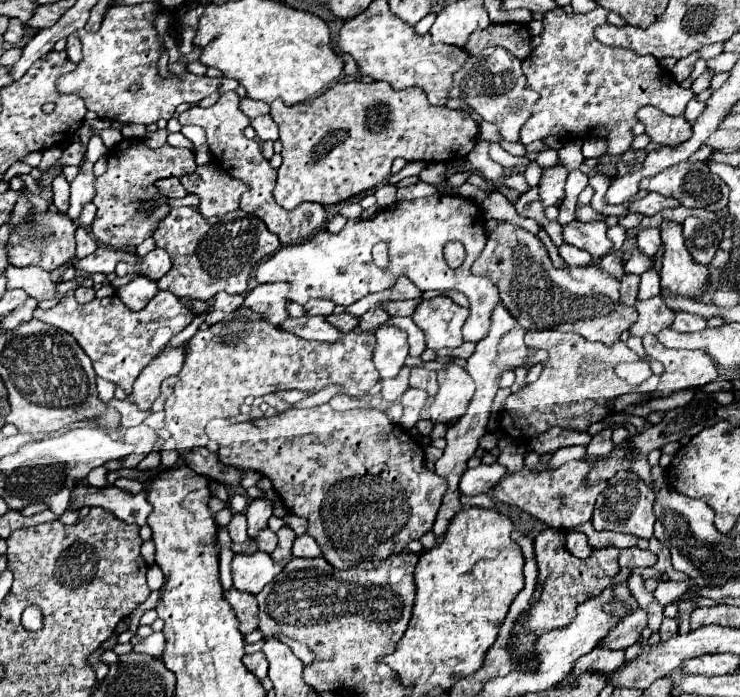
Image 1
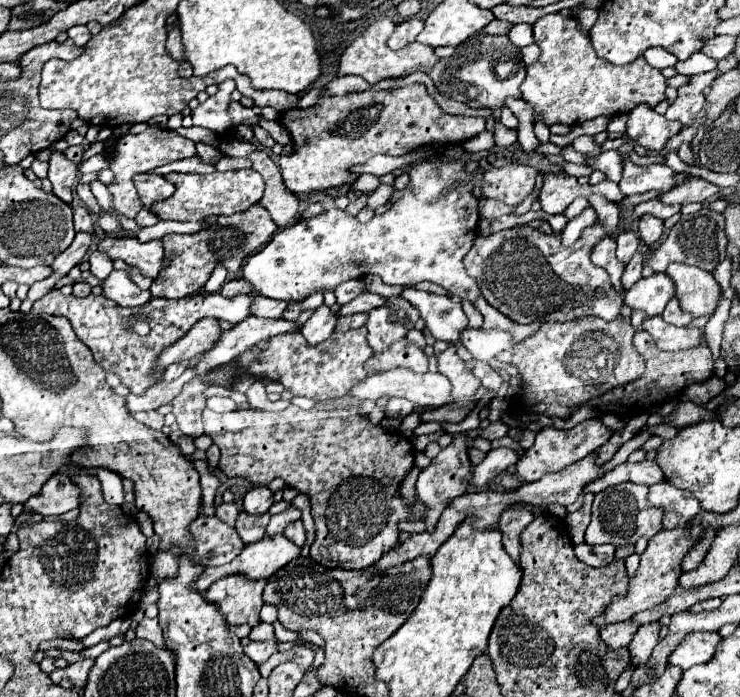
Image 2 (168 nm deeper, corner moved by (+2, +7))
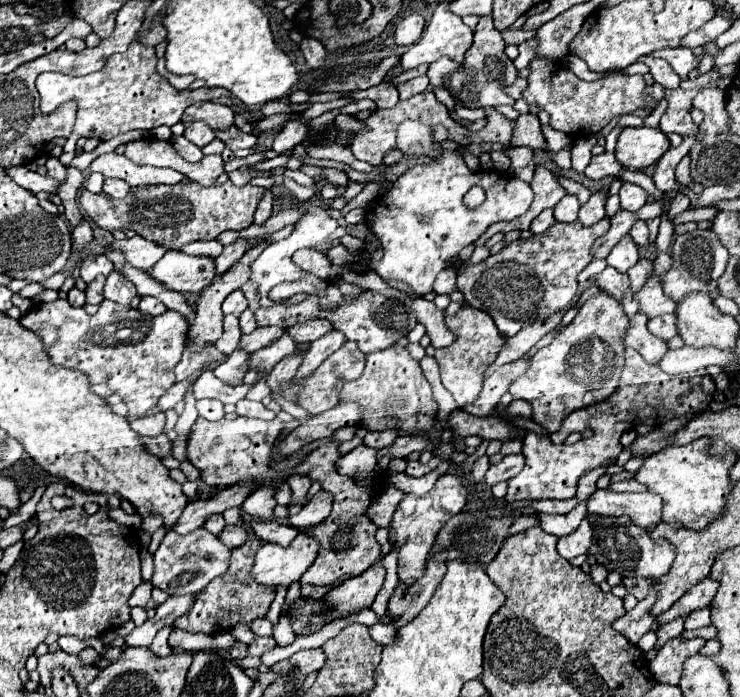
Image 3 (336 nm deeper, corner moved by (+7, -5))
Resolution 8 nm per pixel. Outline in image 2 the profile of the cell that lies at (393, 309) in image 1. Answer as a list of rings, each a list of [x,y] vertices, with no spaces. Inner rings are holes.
[[[364,292],[364,294],[356,296],[352,302],[348,302],[346,306],[342,306],[338,316],[346,316],[346,314],[354,314],[354,312],[370,312],[370,310],[382,306],[382,304],[388,304],[388,298],[384,298],[380,294]]]

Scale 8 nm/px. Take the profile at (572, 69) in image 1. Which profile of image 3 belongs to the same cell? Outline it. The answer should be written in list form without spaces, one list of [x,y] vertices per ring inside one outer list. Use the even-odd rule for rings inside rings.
[[[541,58],[531,60],[529,86],[523,92],[527,104],[537,104],[547,110],[551,116],[551,128],[559,130],[573,138],[585,138],[597,134],[603,126],[607,126],[613,118],[643,108],[649,100],[645,100],[645,82],[643,76],[623,76],[609,74],[597,82],[579,80],[569,68],[561,62],[549,62]]]

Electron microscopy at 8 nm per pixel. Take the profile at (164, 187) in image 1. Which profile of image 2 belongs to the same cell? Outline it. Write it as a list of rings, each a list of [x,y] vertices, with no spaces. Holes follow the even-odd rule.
[[[138,174],[134,176],[134,184],[138,188],[142,204],[148,208],[154,202],[168,198],[174,192],[174,184],[166,180],[162,174]]]

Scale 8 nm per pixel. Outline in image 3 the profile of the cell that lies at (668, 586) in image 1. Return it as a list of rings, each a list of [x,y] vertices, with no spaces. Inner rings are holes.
[[[709,578],[701,580],[687,594],[683,594],[681,600],[677,600],[677,604],[673,604],[673,608],[669,608],[669,612],[663,612],[657,618],[657,624],[663,624],[663,622],[673,620],[677,616],[685,616],[685,614],[691,614],[693,610],[709,606],[711,600],[713,600],[713,596],[717,594],[717,588],[719,588],[719,584],[715,580],[709,580]]]

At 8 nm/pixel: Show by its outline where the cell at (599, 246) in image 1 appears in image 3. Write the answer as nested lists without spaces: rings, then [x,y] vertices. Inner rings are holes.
[[[607,266],[601,274],[595,274],[593,278],[597,280],[597,286],[599,286],[599,288],[603,288],[605,292],[609,292],[613,298],[617,298],[617,300],[621,302],[621,306],[625,308],[625,312],[627,312],[629,318],[635,316],[635,312],[637,312],[639,308],[637,308],[637,302],[635,302],[635,298],[633,298],[635,294],[633,294],[633,290],[629,288],[629,278],[627,278],[627,274],[621,274],[621,272],[617,272],[615,268]]]

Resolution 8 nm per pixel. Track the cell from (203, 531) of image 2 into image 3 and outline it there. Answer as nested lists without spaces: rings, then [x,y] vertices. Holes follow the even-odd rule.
[[[205,528],[193,530],[185,536],[179,536],[177,532],[169,530],[159,550],[155,552],[155,574],[151,584],[167,592],[169,596],[201,592],[213,578],[225,574],[225,570],[229,568],[229,558],[231,558],[231,550],[225,544],[221,544],[221,540],[215,534],[207,532]],[[183,574],[191,574],[187,584],[181,584]]]

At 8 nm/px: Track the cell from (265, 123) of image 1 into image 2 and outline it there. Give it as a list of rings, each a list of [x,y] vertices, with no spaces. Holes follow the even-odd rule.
[[[230,102],[230,114],[232,114],[234,124],[250,124],[250,126],[254,126],[254,124],[260,122],[260,116],[254,112],[254,108],[246,108],[240,102]]]

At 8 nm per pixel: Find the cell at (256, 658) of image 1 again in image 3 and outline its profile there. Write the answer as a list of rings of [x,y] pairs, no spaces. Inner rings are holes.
[[[255,636],[253,642],[249,644],[249,656],[259,658],[263,652],[267,652],[267,650],[271,650],[271,648],[275,648],[275,646],[277,646],[277,644],[275,644],[273,636]]]

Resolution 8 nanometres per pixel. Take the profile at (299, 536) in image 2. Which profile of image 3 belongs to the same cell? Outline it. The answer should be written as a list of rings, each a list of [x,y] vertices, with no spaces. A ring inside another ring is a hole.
[[[261,520],[261,522],[249,522],[251,530],[257,538],[263,542],[275,542],[279,546],[289,546],[291,540],[297,536],[297,530],[285,524],[279,524],[275,520]]]

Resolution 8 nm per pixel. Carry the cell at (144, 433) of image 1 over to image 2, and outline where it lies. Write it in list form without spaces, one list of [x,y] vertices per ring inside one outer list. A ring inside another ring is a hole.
[[[138,412],[134,414],[134,418],[152,430],[162,430],[164,426],[164,416],[160,416],[158,412]]]

